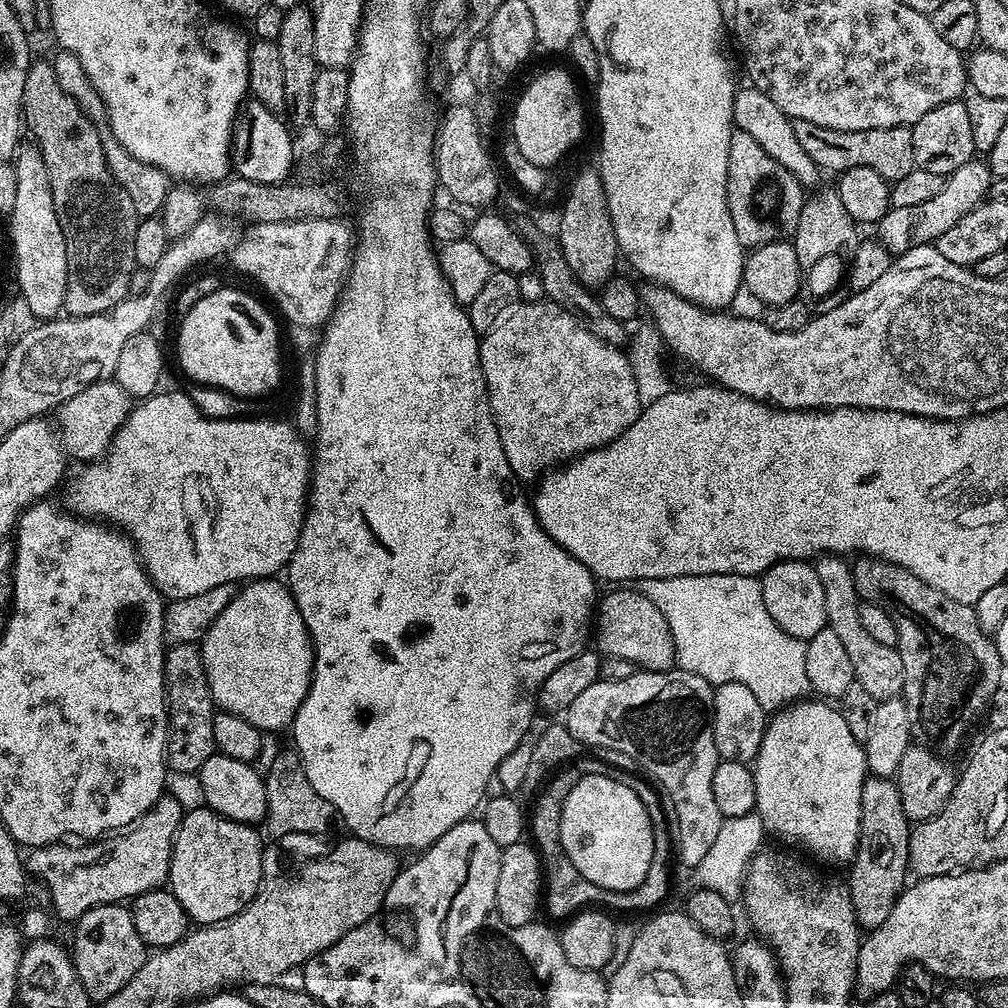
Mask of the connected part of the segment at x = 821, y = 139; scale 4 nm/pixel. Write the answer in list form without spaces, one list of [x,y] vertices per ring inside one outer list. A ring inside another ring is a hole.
[[[793,120],[794,135],[799,145],[825,173],[839,174],[854,166],[870,166],[889,182],[894,182],[916,167],[912,129],[908,126],[890,126],[878,130],[830,130],[814,126],[814,122]]]

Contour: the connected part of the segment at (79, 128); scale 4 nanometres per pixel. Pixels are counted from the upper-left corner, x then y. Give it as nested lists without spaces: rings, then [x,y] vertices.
[[[33,59],[26,74],[24,87],[23,123],[32,131],[35,147],[42,154],[42,162],[46,162],[46,178],[50,178],[50,190],[54,194],[54,210],[58,214],[58,222],[62,226],[62,234],[66,242],[66,266],[68,281],[66,282],[66,298],[63,311],[69,317],[102,314],[129,295],[128,287],[133,280],[132,272],[138,267],[134,258],[134,230],[138,217],[134,210],[134,202],[130,202],[130,194],[116,184],[114,174],[110,174],[110,166],[106,166],[106,154],[102,154],[102,133],[86,118],[84,111],[58,86],[58,78],[54,78],[54,70],[47,59]]]

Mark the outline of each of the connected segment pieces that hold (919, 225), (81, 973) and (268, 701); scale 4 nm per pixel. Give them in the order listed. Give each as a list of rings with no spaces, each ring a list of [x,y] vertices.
[[[973,158],[958,166],[950,175],[944,177],[942,190],[934,194],[922,206],[898,206],[889,208],[888,213],[880,219],[878,225],[878,239],[886,245],[889,252],[893,254],[902,254],[908,248],[917,248],[923,244],[935,245],[936,240],[954,226],[970,210],[974,210],[983,204],[989,195],[993,175],[983,159]]]
[[[123,903],[99,904],[86,910],[73,928],[70,955],[78,978],[92,1001],[109,1000],[138,974],[146,959],[146,946],[138,938],[131,911]]]
[[[276,578],[247,581],[237,591],[230,606],[226,606],[226,610],[214,618],[210,630],[199,645],[215,707],[230,714],[238,714],[238,718],[246,718],[246,722],[262,730],[287,729],[312,685],[312,639],[292,589],[287,583],[280,581],[279,584],[278,581]]]

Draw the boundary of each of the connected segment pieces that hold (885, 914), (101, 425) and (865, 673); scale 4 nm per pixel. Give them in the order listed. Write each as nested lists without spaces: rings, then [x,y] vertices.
[[[869,775],[862,786],[862,810],[856,856],[847,869],[846,883],[852,899],[856,923],[861,929],[871,930],[882,926],[890,918],[896,897],[905,887],[904,875],[909,875],[908,847],[910,822],[902,810],[902,794],[898,794],[895,779]]]
[[[105,378],[86,386],[82,394],[74,394],[66,403],[60,405],[58,415],[58,435],[63,443],[65,453],[69,457],[77,456],[80,462],[96,462],[107,453],[108,447],[122,422],[130,411],[130,397],[117,384],[115,379]]]
[[[825,553],[817,557],[813,563],[818,580],[822,582],[825,595],[827,627],[834,631],[846,646],[846,654],[854,669],[855,683],[858,683],[877,702],[895,699],[904,688],[904,671],[902,670],[901,654],[898,648],[882,646],[874,642],[870,634],[863,629],[860,614],[860,599],[854,586],[852,568],[849,561],[835,553]]]

